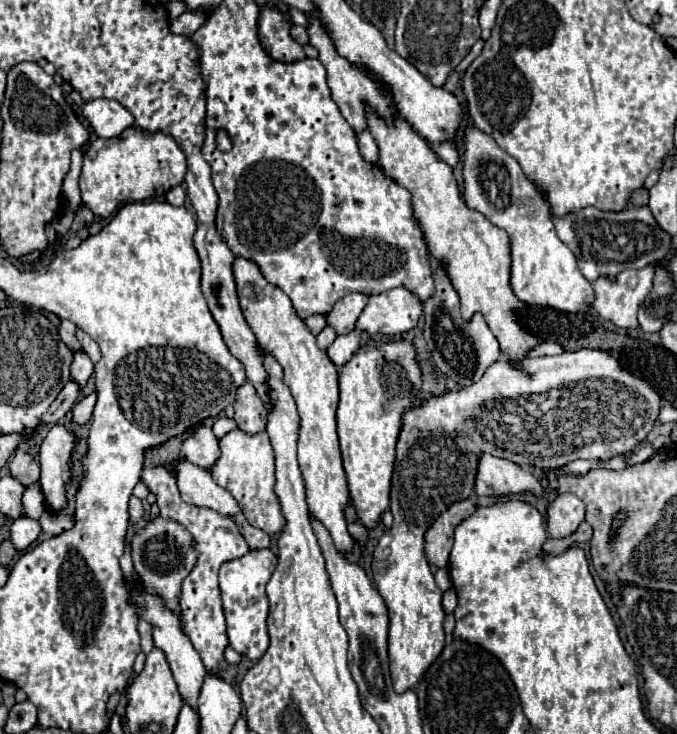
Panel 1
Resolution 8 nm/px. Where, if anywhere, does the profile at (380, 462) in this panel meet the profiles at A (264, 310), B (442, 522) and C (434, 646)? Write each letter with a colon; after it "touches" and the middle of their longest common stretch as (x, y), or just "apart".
A: touches (338, 437)
B: apart
C: touches (395, 455)

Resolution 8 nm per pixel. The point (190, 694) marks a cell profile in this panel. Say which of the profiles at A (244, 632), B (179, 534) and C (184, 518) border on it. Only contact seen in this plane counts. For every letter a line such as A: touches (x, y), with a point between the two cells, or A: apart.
A: apart
B: touches (162, 602)
C: touches (192, 644)

